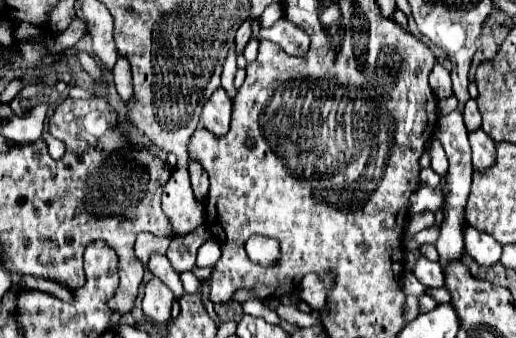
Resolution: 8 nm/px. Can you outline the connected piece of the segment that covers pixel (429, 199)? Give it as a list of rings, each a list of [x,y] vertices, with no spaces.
[[[443,182],[435,188],[419,186],[419,190],[411,196],[411,212],[437,212],[443,206]]]

